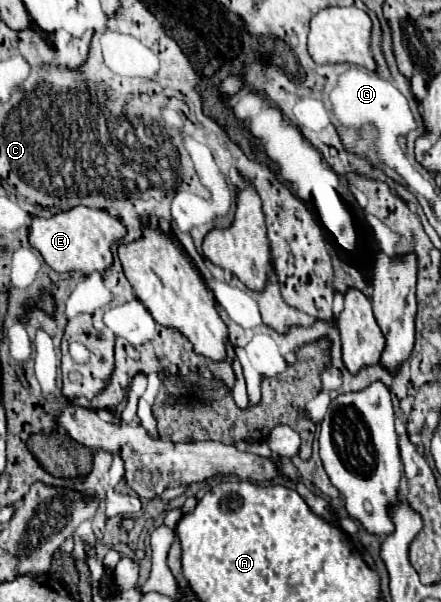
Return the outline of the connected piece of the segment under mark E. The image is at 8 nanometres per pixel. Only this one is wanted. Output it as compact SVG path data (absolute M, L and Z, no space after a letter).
M74 206L72 210L64 210L54 214L52 218L32 216L32 224L28 230L28 242L42 254L46 264L56 272L104 272L112 264L110 244L122 240L126 228L120 220L110 216L106 210L96 210L88 206Z

